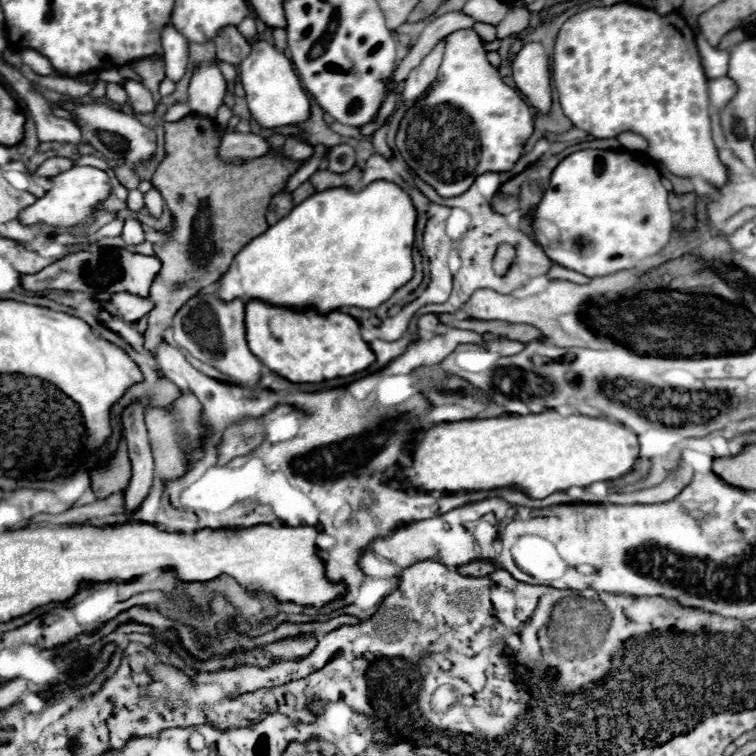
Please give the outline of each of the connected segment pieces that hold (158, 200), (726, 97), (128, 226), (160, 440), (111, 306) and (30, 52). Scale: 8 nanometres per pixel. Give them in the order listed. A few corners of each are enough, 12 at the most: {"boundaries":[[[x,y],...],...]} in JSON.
{"boundaries":[[[154,187],[144,195],[152,217],[164,211],[164,199]],[[728,77],[710,81],[710,101],[716,109],[734,95],[732,79]],[[124,219],[122,239],[126,245],[144,241],[140,221]],[[192,393],[144,407],[164,481],[202,457],[202,407]],[[116,293],[98,299],[100,321],[138,321],[152,309],[148,297]],[[22,49],[24,61],[38,75],[62,77],[44,55]]]}

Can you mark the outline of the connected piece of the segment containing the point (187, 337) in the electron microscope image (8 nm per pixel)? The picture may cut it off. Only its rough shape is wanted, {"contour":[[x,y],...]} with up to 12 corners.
{"contour":[[194,295],[174,341],[238,385],[262,363],[244,339],[244,301]]}

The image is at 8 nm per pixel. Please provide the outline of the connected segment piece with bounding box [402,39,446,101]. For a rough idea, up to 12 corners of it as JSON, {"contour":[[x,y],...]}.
{"contour":[[446,39],[410,71],[404,99],[416,101],[428,91],[442,63]]}

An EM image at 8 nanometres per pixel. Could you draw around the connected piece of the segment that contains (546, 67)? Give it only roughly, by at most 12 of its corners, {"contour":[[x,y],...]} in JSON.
{"contour":[[540,43],[512,63],[518,91],[538,113],[552,105],[550,63]]}

